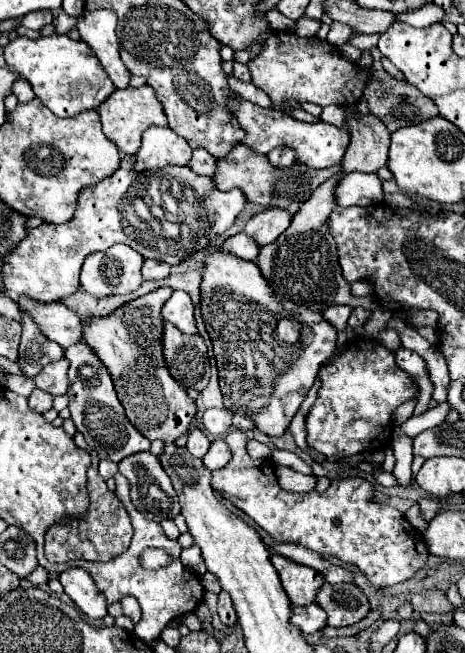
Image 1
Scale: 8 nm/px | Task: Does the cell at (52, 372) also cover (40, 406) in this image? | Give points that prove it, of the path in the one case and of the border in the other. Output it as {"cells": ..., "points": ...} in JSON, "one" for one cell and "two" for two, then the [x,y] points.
{"cells":"two","points":[[37,388],[42,389],[47,393],[51,393],[51,395],[54,396]]}

